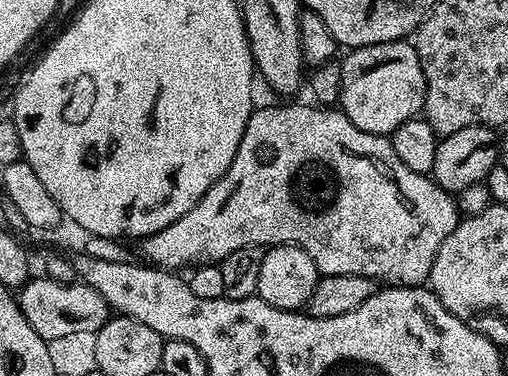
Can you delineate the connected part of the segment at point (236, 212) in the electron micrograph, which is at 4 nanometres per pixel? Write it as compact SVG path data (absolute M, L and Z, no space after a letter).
M280 103L284 105L264 105L253 108L250 119L246 123L246 131L242 135L242 143L238 143L238 151L234 151L234 163L226 167L226 175L206 191L202 199L182 219L170 223L170 227L162 227L162 231L151 233L149 237L143 238L139 242L140 253L145 262L169 271L184 271L189 267L197 265L210 265L219 263L226 259L226 255L234 255L242 247L258 245L261 247L271 247L274 245L296 245L310 259L314 259L317 271L325 276L330 275L362 275L377 283L383 283L385 286L393 285L414 285L423 286L430 275L430 267L434 267L434 255L438 255L438 247L446 243L446 235L454 231L456 224L462 220L462 209L458 204L457 198L446 192L441 185L437 185L431 176L410 171L398 155L394 155L394 147L387 136L378 133L367 133L354 123L350 123L348 116L336 107L321 107L315 103L308 105L288 105L292 103Z

